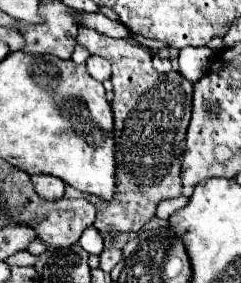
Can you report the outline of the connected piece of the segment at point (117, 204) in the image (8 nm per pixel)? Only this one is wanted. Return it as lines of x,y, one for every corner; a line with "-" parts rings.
80,26
78,28
78,44
84,46
90,54
98,54
98,56
104,56
110,64
112,64
112,92
114,92
114,98
112,98
112,114
114,114
114,132
116,132
116,164
122,164
122,192
116,192
116,196
112,200
100,200
96,198
94,194
84,194
80,190
74,190
70,186
66,186
66,192
64,196
66,198
86,198
88,202
92,202
96,206
96,228
100,232
138,232
142,230
142,226
154,218
156,214
156,206
160,200
164,198
176,198
182,194
182,180
180,180
180,166
182,166
182,154
184,154
184,148
186,148
186,128
188,128
188,122
190,122
190,114
192,114
192,82
188,82
180,72
174,72
170,70
168,74
160,74
152,68
152,52
132,40
116,40
116,38
110,38
106,34
100,34
96,30
90,30
90,28
84,28

